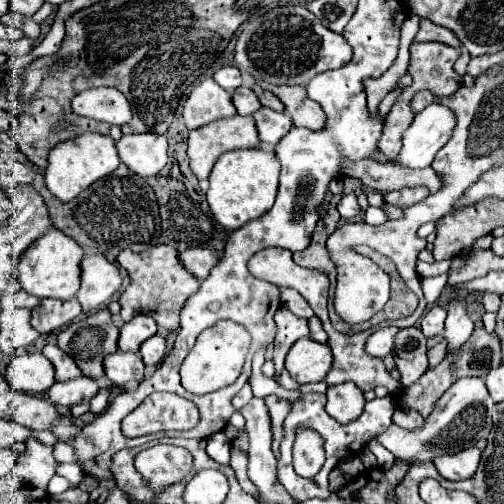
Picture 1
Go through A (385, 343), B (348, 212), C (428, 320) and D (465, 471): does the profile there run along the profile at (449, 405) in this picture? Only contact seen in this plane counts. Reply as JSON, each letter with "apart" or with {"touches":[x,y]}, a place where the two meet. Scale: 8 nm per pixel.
{"A":"apart","B":"apart","C":"apart","D":{"touches":[452,454]}}

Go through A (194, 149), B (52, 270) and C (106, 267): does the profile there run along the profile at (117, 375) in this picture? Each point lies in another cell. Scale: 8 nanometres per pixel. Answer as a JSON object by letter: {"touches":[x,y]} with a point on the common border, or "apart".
{"A":"apart","B":"apart","C":"apart"}

